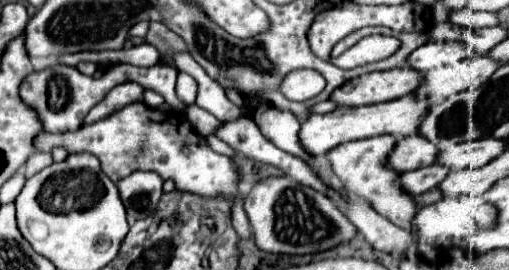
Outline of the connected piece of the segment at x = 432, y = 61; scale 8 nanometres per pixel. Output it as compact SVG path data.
M429 42L429 44L423 44L421 48L413 50L409 54L407 62L409 62L409 68L413 68L417 72L427 72L431 68L451 64L461 56L465 58L463 46L459 42Z

